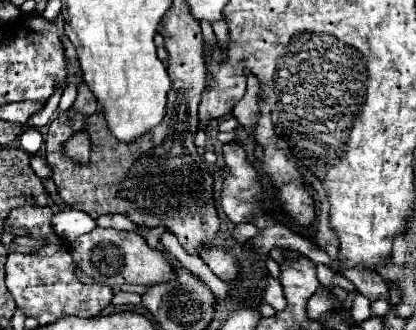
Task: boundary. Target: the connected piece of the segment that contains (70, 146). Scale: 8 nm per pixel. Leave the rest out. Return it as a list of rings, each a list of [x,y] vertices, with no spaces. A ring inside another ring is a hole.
[[[86,132],[74,134],[66,144],[66,154],[74,160],[80,160],[82,164],[90,158],[90,142],[86,138]]]

